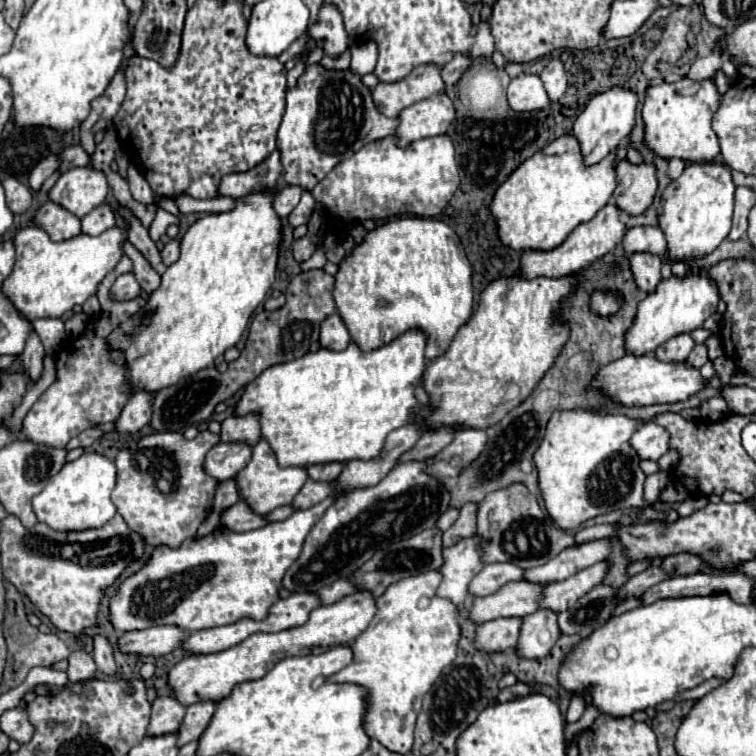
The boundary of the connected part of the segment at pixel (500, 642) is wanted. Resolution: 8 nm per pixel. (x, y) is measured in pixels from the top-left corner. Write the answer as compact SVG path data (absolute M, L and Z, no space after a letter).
M497 618L491 622L483 622L477 628L475 646L485 652L497 652L515 648L521 634L521 618Z

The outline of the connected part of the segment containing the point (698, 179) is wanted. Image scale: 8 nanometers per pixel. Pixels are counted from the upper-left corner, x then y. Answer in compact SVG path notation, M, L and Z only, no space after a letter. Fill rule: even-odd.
M693 162L675 178L661 198L659 224L667 236L667 258L671 262L693 260L713 252L731 232L735 182L731 170L723 164Z

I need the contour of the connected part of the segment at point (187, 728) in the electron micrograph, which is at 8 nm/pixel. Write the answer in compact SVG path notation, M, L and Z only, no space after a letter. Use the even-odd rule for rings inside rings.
M201 700L187 708L187 716L179 728L179 746L185 746L193 740L199 740L205 728L209 726L213 714L215 714L217 702L213 700Z

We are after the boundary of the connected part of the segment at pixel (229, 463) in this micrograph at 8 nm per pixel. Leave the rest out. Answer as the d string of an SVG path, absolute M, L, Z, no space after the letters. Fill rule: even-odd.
M221 442L205 458L207 474L217 480L235 478L251 460L253 446L247 442Z

